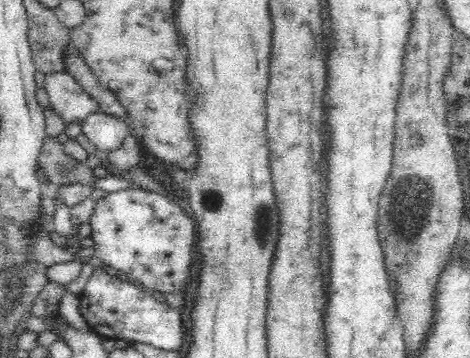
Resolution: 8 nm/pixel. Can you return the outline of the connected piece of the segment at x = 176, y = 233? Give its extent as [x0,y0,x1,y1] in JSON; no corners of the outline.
[90,188,197,292]

